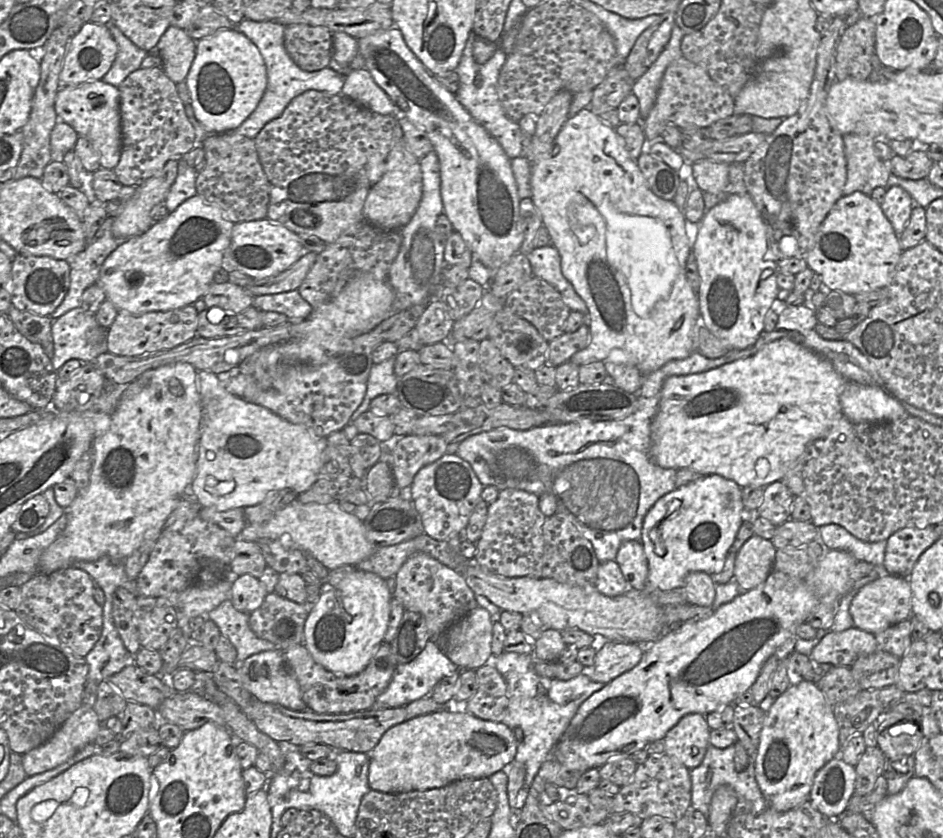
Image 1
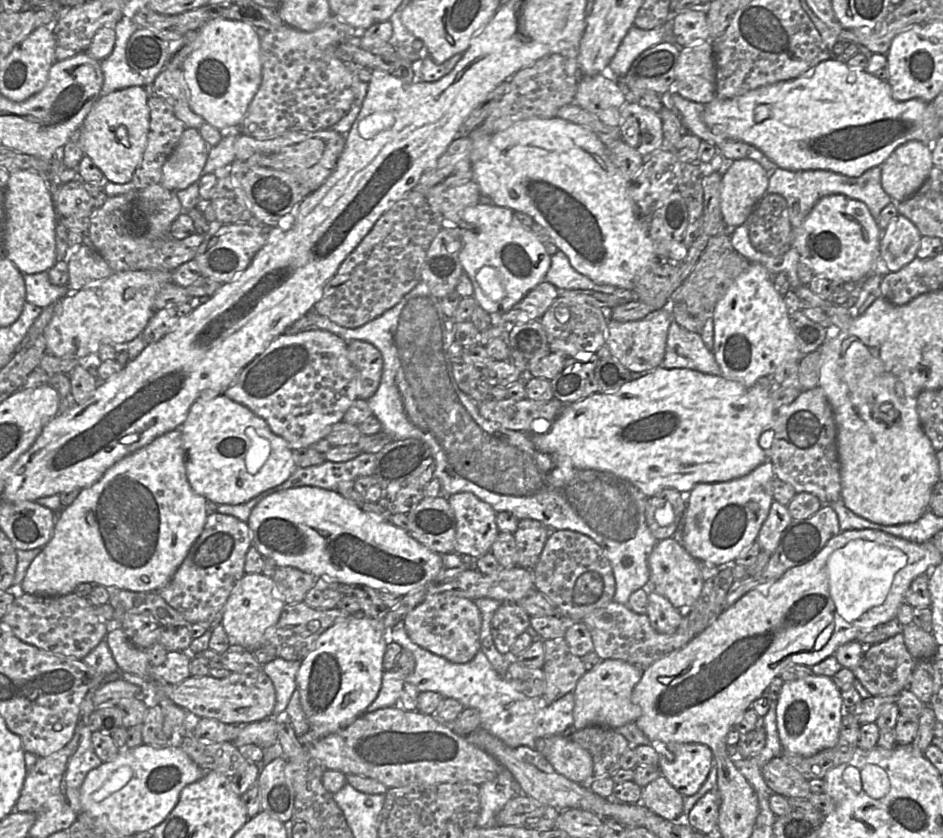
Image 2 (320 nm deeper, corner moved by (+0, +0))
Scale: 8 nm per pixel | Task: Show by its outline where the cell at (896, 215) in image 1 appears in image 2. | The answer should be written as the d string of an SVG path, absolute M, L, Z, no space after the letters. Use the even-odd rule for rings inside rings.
M905 216L893 217L880 236L880 257L890 272L896 272L916 258L922 235Z

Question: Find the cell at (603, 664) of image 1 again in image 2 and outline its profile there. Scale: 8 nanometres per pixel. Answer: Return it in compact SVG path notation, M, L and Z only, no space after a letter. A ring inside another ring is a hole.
M601 659L591 670L586 671L578 680L574 689L574 722L570 726L575 730L592 725L607 726L616 729L627 723L635 722L642 711L631 700L632 691L640 681L642 670L619 659Z

